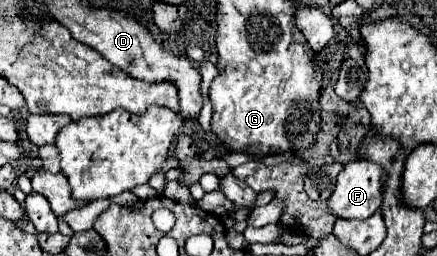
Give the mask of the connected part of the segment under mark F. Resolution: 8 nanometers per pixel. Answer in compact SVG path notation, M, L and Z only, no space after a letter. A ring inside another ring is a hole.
M365 159L351 161L339 173L327 207L341 219L367 219L381 207L383 185L385 171L381 165Z

